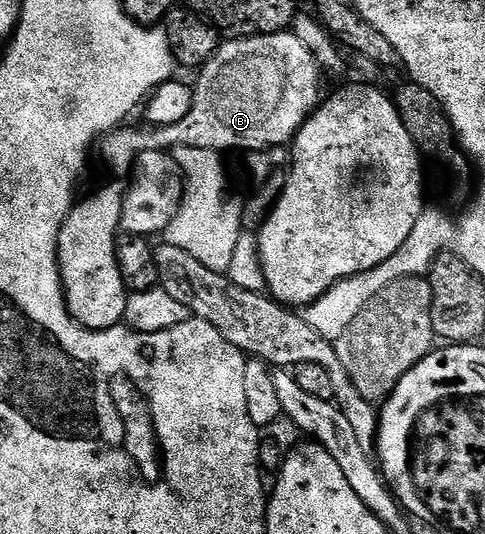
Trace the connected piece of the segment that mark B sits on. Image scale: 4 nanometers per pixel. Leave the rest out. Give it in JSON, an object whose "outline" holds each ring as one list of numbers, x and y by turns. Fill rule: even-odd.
{"outline":[[293,32,254,34,251,38,224,41,198,71,195,100,185,120,168,126,124,125,104,134,97,146,111,174,132,173,135,161,145,152,174,151,177,146,206,150,268,150,294,143,295,135,319,109,325,71]]}

